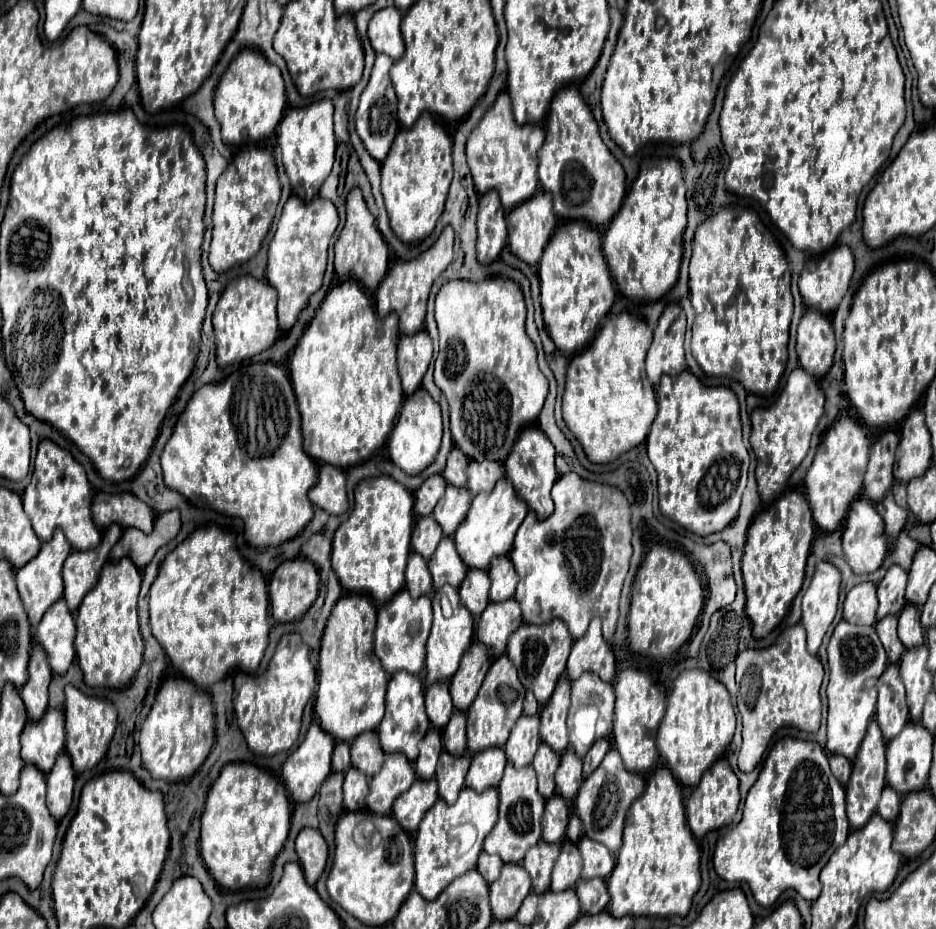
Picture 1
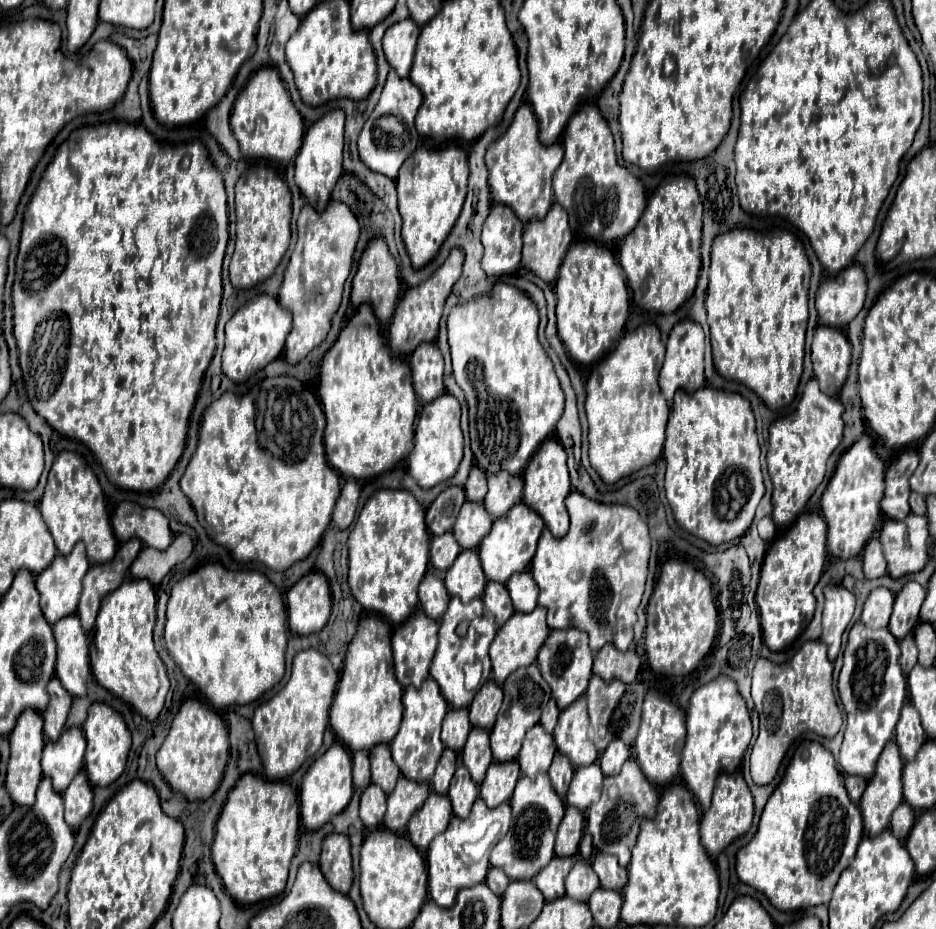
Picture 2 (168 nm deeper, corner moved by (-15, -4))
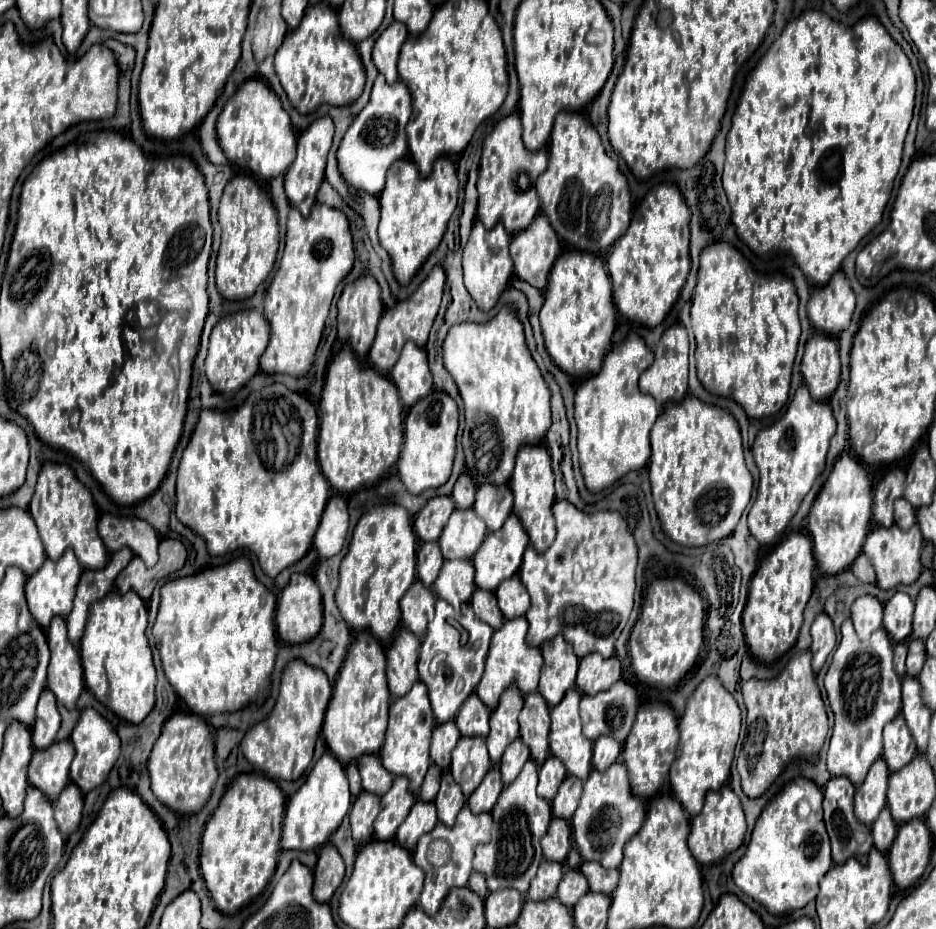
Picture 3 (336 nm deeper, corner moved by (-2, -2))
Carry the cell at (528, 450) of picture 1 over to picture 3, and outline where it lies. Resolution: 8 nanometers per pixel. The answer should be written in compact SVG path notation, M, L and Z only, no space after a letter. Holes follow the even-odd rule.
M525 446L517 454L517 464L513 470L513 476L509 480L509 488L513 490L515 502L513 502L513 514L519 516L531 546L537 552L545 552L551 542L555 540L555 518L551 512L551 506L555 504L555 488L553 488L553 470L551 470L551 458L545 450L545 446Z

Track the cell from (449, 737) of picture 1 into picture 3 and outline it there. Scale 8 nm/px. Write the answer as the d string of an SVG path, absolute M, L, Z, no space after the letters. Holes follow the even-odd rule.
M459 738L459 746L453 750L451 774L463 788L465 796L471 796L477 790L491 768L493 766L483 738Z

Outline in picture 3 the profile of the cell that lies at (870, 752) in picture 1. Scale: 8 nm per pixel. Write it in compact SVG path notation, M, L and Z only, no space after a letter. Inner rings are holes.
M879 758L871 768L861 786L855 790L855 816L871 826L879 812L885 808L885 790L887 790L887 780L889 780L889 770L883 758Z

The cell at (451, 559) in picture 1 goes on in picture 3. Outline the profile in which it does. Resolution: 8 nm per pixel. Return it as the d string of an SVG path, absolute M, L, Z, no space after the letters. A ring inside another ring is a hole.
M455 560L445 562L439 578L433 584L433 590L439 598L447 600L451 606L461 606L471 600L471 594L477 590L473 580L471 560Z

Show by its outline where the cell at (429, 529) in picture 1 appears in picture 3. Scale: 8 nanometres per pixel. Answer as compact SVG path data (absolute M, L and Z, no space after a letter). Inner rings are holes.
M425 542L421 544L417 552L417 576L423 582L423 586L433 586L435 578L439 576L443 566L443 556L437 542Z

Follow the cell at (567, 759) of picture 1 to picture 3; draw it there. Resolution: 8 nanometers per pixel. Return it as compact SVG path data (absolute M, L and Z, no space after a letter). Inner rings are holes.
M567 776L565 782L561 784L557 796L553 798L553 816L555 818L571 818L571 814L577 808L577 802L581 798L581 790L583 790L583 782L575 776Z

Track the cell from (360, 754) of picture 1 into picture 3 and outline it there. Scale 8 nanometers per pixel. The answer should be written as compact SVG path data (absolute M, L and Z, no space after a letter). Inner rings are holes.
M365 754L357 760L361 778L363 778L363 790L377 794L379 798L391 788L393 774L387 772L381 764L381 758L377 754Z

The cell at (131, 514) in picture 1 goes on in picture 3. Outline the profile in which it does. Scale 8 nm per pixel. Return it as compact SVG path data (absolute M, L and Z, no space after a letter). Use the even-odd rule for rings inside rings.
M103 514L99 518L99 536L103 538L109 552L129 546L135 556L143 558L145 566L151 568L157 562L159 534L145 520Z

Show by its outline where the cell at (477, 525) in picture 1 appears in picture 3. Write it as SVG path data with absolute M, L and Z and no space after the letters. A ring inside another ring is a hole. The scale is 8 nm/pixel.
M511 514L511 516L507 518L507 522L503 524L501 530L489 532L489 534L485 536L479 552L477 552L475 558L473 558L475 584L477 584L477 588L495 592L497 586L499 586L499 582L511 578L511 576L519 570L519 566L521 566L521 562L523 562L523 552L525 552L527 544L529 544L529 536L527 536L527 532L523 530L521 520L519 520L515 514Z

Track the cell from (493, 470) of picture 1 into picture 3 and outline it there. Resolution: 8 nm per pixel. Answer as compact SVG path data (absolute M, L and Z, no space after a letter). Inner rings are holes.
M485 484L485 486L479 486L473 508L487 524L487 530L495 532L503 526L503 522L511 514L511 506L513 506L513 498L507 486Z

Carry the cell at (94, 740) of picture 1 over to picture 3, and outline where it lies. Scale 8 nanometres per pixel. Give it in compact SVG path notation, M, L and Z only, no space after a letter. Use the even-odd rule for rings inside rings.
M87 708L81 714L77 726L73 728L71 742L75 746L75 758L71 764L71 780L83 790L83 794L87 794L107 780L115 760L119 758L119 736L113 730L113 726L97 710Z

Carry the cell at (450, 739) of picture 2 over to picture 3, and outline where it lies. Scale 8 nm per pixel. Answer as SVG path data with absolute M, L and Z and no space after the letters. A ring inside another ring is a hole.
M445 722L443 726L435 728L435 734L431 738L431 760L433 764L439 764L441 770L447 770L451 764L451 752L459 740L459 730L455 722Z

